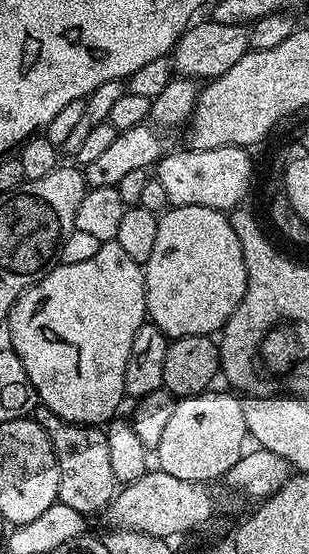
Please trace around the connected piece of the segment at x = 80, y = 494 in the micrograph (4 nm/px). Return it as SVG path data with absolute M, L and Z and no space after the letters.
M43 404L37 405L35 412L30 415L35 422L43 428L50 444L56 453L60 475L58 476L58 500L74 508L74 512L85 516L99 515L104 507L112 501L116 495L118 483L114 476L114 468L110 468L110 448L108 447L108 435L99 426L83 426L77 422L67 422L58 416L58 412L50 412Z

